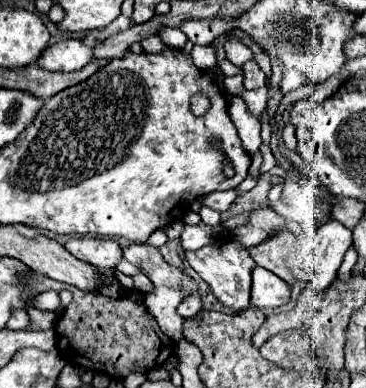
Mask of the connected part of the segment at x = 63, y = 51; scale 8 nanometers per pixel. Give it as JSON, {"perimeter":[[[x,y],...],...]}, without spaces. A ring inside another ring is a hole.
{"perimeter":[[[68,38],[48,46],[42,52],[38,64],[50,72],[74,72],[82,70],[92,58],[94,52],[90,46],[86,46],[82,40]]]}

